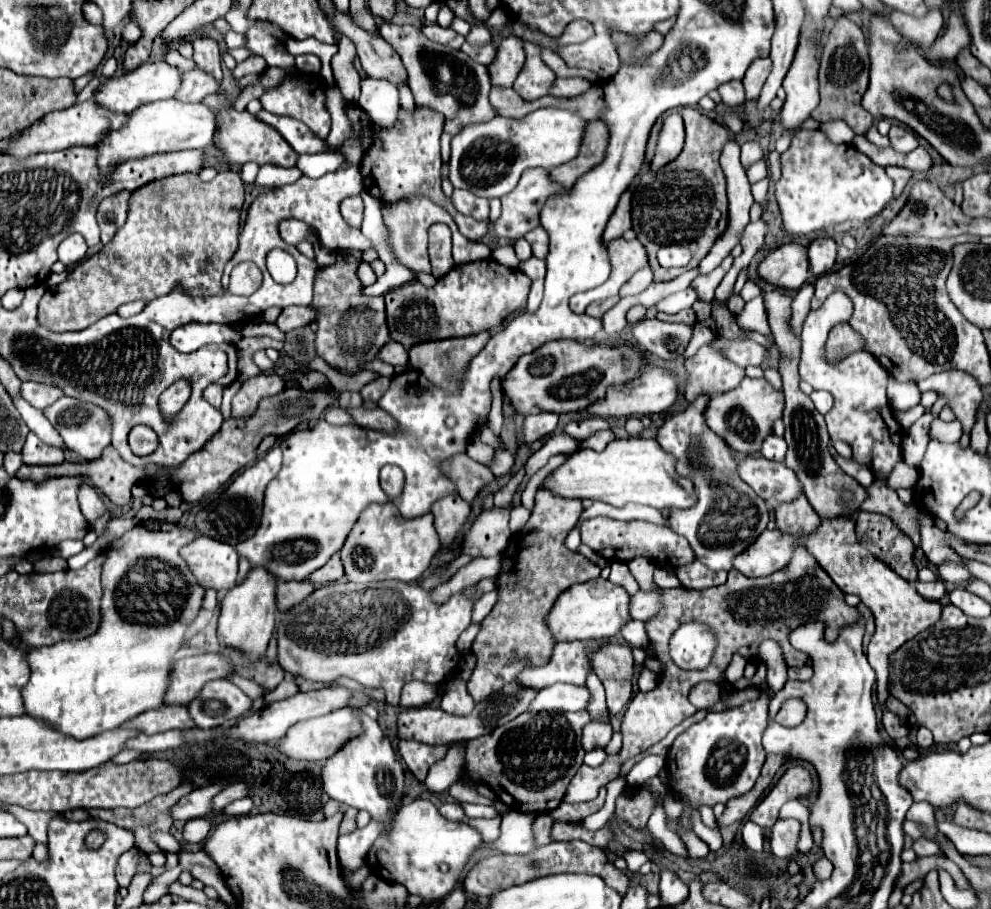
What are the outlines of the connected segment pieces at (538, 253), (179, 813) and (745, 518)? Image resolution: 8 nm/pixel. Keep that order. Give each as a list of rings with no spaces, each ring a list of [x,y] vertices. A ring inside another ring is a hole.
[[[541,227],[529,231],[529,233],[525,235],[525,239],[529,241],[529,245],[531,245],[531,249],[533,249],[533,257],[537,257],[537,259],[545,259],[545,257],[547,257],[549,237],[547,237],[547,233],[545,233]]]
[[[207,785],[201,789],[193,789],[189,795],[185,795],[183,799],[179,799],[179,803],[175,803],[169,809],[169,815],[173,821],[189,821],[195,817],[207,817],[211,815],[211,799],[213,795],[217,795],[225,785]]]
[[[699,393],[685,411],[671,415],[657,429],[657,443],[675,457],[677,475],[693,481],[697,493],[697,503],[693,507],[669,509],[669,527],[689,541],[697,561],[705,567],[711,571],[729,571],[731,559],[767,529],[769,509],[767,503],[739,477],[735,453],[725,439],[715,435],[705,423],[705,409],[711,397],[711,393]]]

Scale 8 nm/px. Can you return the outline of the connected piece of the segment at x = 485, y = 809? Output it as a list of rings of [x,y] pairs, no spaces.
[[[463,803],[461,807],[465,809],[465,815],[467,815],[469,819],[473,819],[473,817],[485,817],[485,819],[491,819],[491,817],[497,815],[495,807],[489,807],[489,805],[471,805],[471,803]]]

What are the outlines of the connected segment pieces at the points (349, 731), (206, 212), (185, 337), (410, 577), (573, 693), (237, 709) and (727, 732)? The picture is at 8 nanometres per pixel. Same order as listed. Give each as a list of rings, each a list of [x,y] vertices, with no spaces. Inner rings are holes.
[[[343,707],[329,715],[321,715],[315,719],[307,719],[303,723],[295,723],[287,731],[287,735],[277,743],[277,751],[299,761],[325,761],[337,751],[337,747],[341,747],[347,739],[351,739],[351,735],[359,733],[359,719],[353,711],[355,711],[353,707]]]
[[[225,169],[219,171],[211,183],[203,183],[197,173],[171,175],[161,181],[153,181],[131,195],[129,217],[125,225],[115,233],[111,243],[107,243],[99,253],[85,259],[73,267],[67,279],[61,285],[49,287],[39,303],[39,325],[51,331],[81,331],[105,315],[111,315],[123,303],[143,299],[153,301],[161,295],[171,293],[175,287],[181,287],[191,297],[221,295],[221,275],[227,261],[237,251],[239,235],[239,217],[245,201],[245,187],[239,173]]]
[[[185,323],[171,333],[169,343],[181,353],[191,353],[207,343],[239,343],[239,335],[229,325]]]
[[[371,503],[357,519],[339,555],[345,565],[345,575],[353,583],[397,579],[413,583],[429,569],[433,555],[439,549],[439,535],[433,525],[431,511],[407,519],[393,503]]]
[[[555,683],[537,693],[527,711],[581,711],[589,703],[589,689],[569,683]]]
[[[225,679],[205,683],[199,695],[189,701],[187,709],[197,727],[217,727],[227,719],[239,719],[253,707],[253,699],[247,697],[237,685]]]
[[[759,689],[759,699],[743,703],[741,707],[725,709],[725,711],[711,711],[707,717],[699,723],[693,723],[685,733],[681,733],[675,739],[675,747],[669,751],[669,757],[665,761],[665,769],[673,775],[673,791],[675,795],[685,795],[693,807],[697,805],[709,805],[715,803],[727,803],[731,797],[739,797],[747,793],[765,763],[765,751],[761,745],[761,735],[767,729],[769,723],[769,691]]]

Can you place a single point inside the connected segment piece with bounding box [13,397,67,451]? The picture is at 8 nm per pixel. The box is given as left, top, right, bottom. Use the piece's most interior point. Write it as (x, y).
(36, 421)

